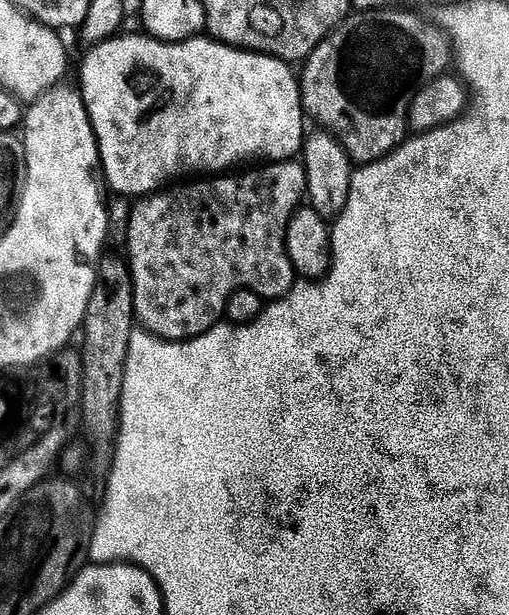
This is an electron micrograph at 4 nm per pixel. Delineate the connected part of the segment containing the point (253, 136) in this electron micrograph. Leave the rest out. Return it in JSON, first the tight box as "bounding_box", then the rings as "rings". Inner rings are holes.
{"bounding_box":[77,33,305,197],"rings":[[[146,33],[139,35],[120,34],[118,37],[104,39],[90,48],[91,52],[83,59],[79,67],[79,83],[77,90],[83,97],[83,104],[99,146],[99,167],[102,178],[119,195],[135,195],[146,197],[156,194],[160,189],[182,180],[184,177],[211,177],[216,173],[227,173],[238,163],[255,161],[291,161],[300,154],[305,138],[305,112],[301,83],[290,66],[282,59],[274,59],[271,55],[260,55],[254,51],[245,51],[237,47],[229,47],[226,43],[218,42],[210,37],[196,37],[186,39],[184,43],[162,43],[159,39],[152,39]]]}

